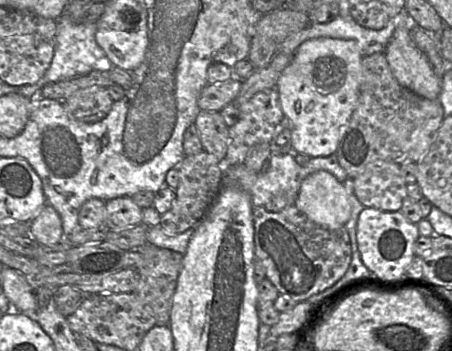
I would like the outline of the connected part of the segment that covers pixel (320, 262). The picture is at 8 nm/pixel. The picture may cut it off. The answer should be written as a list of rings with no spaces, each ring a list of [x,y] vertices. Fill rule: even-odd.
[[[295,205],[279,212],[270,212],[259,206],[253,208],[254,252],[261,260],[265,276],[277,288],[279,294],[289,296],[295,302],[307,300],[334,285],[347,271],[351,261],[350,237],[346,228],[328,229],[312,222]]]

